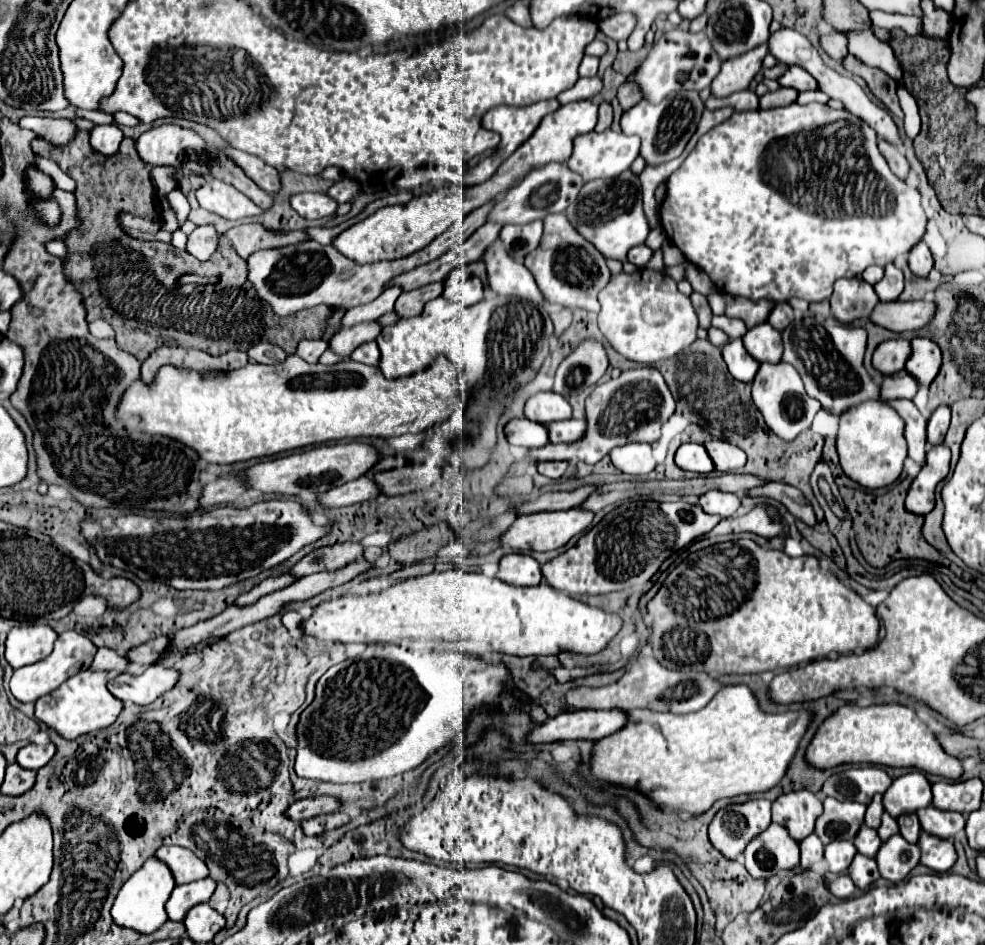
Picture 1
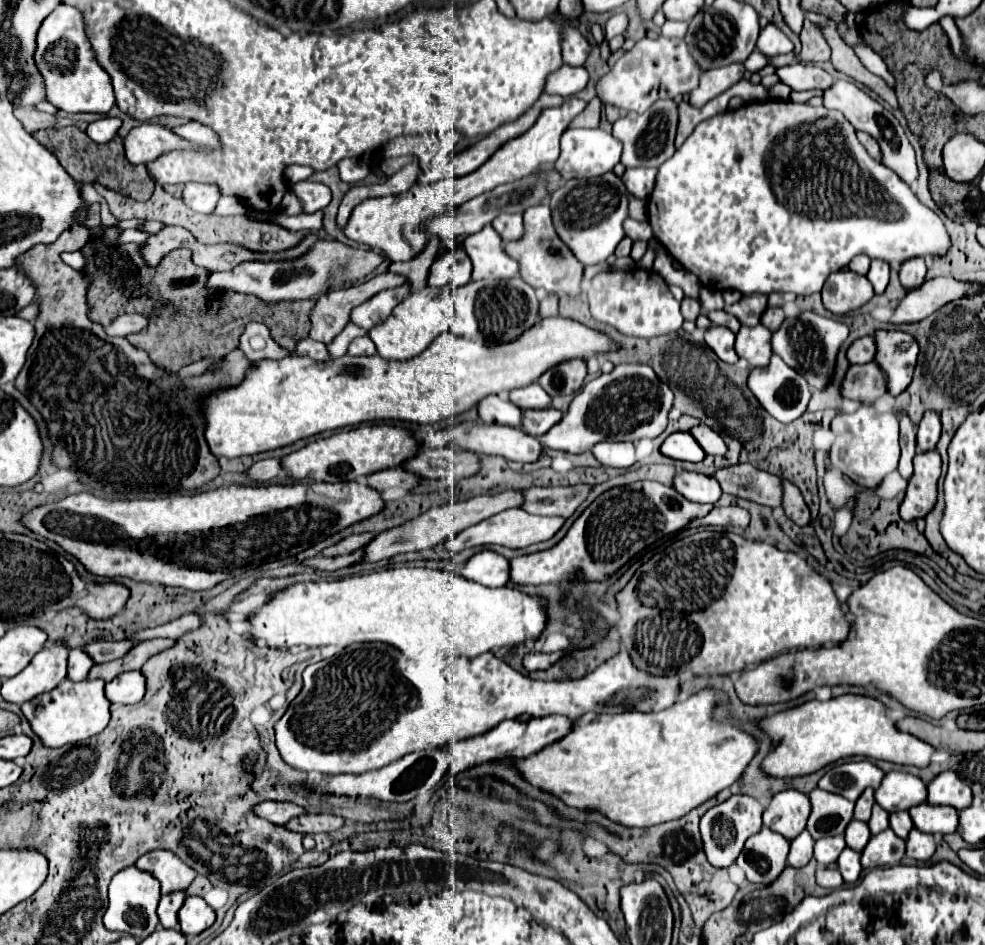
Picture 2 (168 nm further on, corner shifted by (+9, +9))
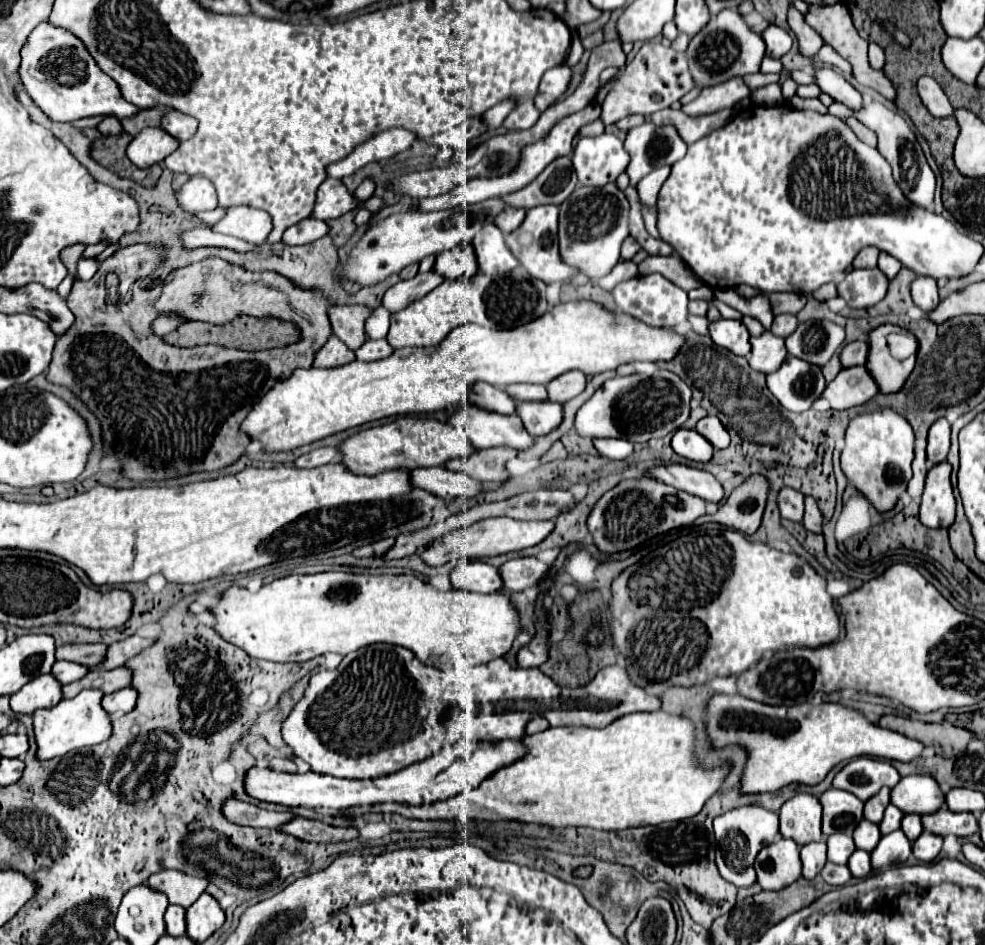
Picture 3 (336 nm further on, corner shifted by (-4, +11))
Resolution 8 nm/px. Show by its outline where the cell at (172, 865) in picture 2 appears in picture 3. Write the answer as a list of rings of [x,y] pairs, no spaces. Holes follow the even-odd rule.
[[[161,870],[151,874],[147,884],[153,890],[165,892],[171,904],[179,904],[189,908],[207,888],[207,878],[197,878],[189,874],[181,874],[179,870]]]

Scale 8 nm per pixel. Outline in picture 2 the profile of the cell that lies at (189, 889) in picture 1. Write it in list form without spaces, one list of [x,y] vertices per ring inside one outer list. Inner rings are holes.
[[[174,892],[174,896],[162,896],[158,904],[158,918],[164,928],[178,926],[178,910],[184,904],[186,892]]]

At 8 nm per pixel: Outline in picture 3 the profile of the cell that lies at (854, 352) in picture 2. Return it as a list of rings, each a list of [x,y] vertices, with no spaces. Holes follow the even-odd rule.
[[[851,342],[843,348],[841,352],[841,364],[843,368],[851,368],[851,366],[861,366],[867,362],[869,356],[869,344],[867,342]]]

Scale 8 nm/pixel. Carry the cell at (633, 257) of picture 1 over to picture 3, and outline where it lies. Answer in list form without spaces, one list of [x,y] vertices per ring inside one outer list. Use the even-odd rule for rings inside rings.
[[[629,236],[625,242],[623,242],[623,248],[621,248],[621,260],[631,260],[637,252],[639,252],[639,242],[633,238],[633,236]]]

